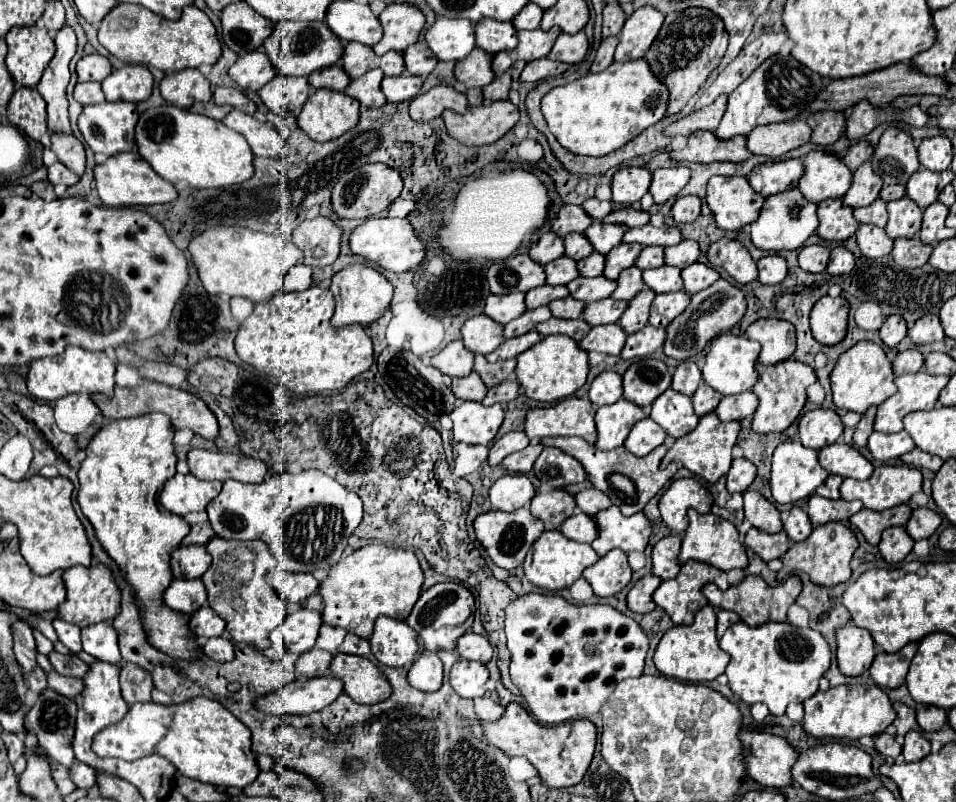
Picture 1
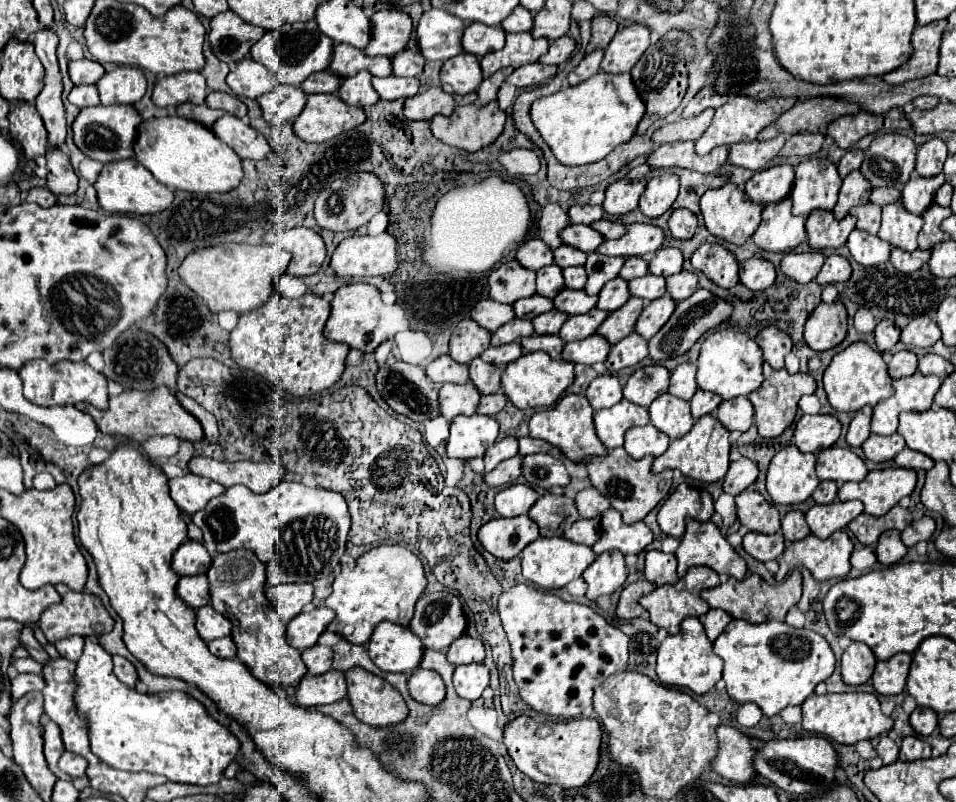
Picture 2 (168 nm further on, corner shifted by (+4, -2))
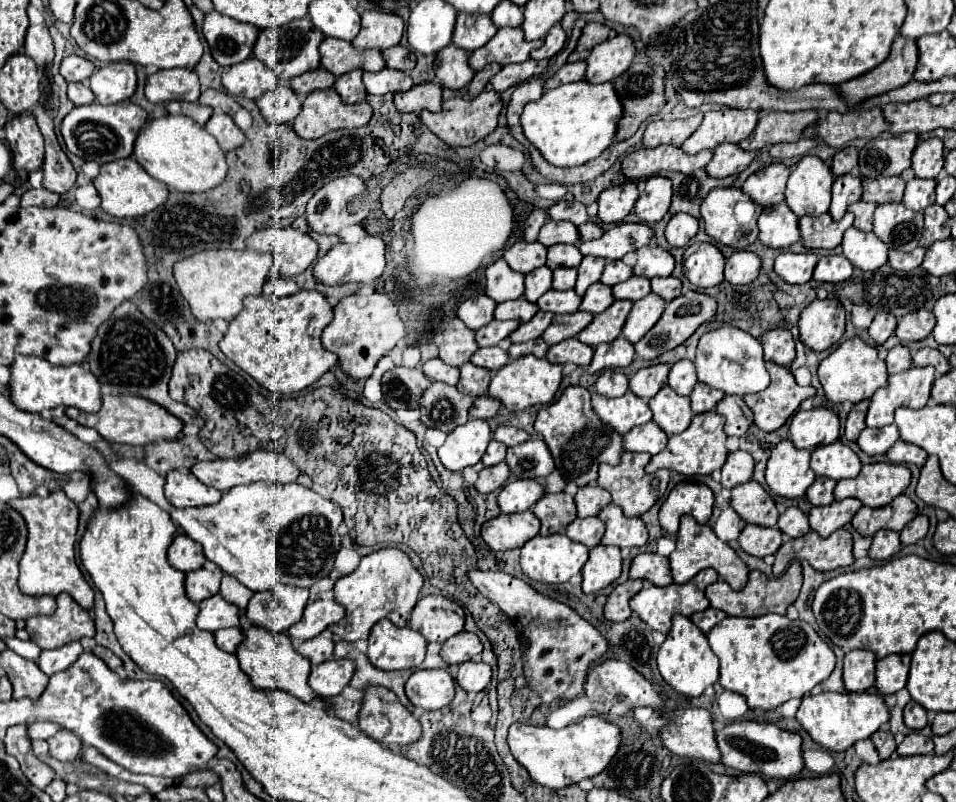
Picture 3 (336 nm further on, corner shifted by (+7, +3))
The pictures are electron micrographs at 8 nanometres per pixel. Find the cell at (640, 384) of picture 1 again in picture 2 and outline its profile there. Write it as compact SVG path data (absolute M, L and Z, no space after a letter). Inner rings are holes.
M650 364L638 368L624 386L624 398L640 406L650 406L660 394L668 390L670 372L664 366Z

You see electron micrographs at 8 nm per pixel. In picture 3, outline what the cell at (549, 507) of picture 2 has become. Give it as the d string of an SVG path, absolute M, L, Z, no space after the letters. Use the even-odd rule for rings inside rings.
M547 493L537 501L533 513L541 521L541 535L563 533L565 527L577 517L575 499L569 493Z

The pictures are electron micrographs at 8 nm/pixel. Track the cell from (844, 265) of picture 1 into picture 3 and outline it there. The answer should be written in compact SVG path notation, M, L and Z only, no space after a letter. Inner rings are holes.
M829 255L819 259L813 279L821 283L839 283L849 279L851 273L853 273L853 265L845 255Z

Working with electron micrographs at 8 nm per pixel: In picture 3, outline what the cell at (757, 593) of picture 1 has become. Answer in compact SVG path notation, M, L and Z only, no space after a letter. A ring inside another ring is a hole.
M793 561L789 565L789 569L783 575L779 575L779 577L767 577L761 571L751 571L745 589L733 591L725 581L717 581L717 583L713 583L713 585L707 587L705 595L711 601L711 607L721 609L721 611L725 611L727 615L733 615L733 617L761 617L765 613L781 613L781 615L785 615L787 607L799 595L801 581L803 581L801 563Z

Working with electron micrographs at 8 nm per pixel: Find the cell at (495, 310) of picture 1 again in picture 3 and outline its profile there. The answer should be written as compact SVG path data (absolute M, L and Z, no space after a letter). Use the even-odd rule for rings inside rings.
M477 295L467 299L465 303L461 303L457 317L473 331L481 329L483 325L487 325L489 321L493 321L493 311L495 311L495 301L489 299L487 295Z

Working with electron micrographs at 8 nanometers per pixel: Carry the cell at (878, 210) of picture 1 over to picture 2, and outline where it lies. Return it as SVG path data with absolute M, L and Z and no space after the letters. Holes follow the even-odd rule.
M868 202L864 206L852 208L852 214L858 218L856 228L866 230L870 234L876 234L878 228L880 228L880 212L882 212L882 208L876 206L876 204L872 204L872 202Z

